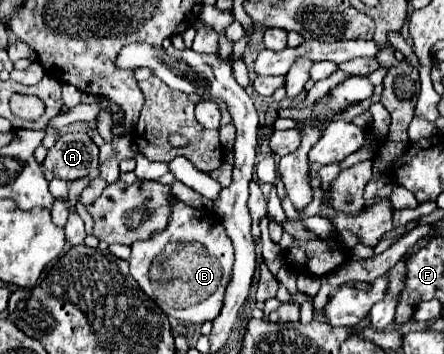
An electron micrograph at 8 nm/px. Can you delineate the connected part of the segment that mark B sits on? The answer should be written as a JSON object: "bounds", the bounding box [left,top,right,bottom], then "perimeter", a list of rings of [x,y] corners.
{"bounds":[129,201,233,325],"perimeter":[[[173,201],[167,229],[147,241],[135,241],[131,245],[129,271],[139,287],[161,305],[169,317],[175,317],[179,323],[201,325],[219,315],[233,261],[233,245],[223,223],[209,211]]]}

